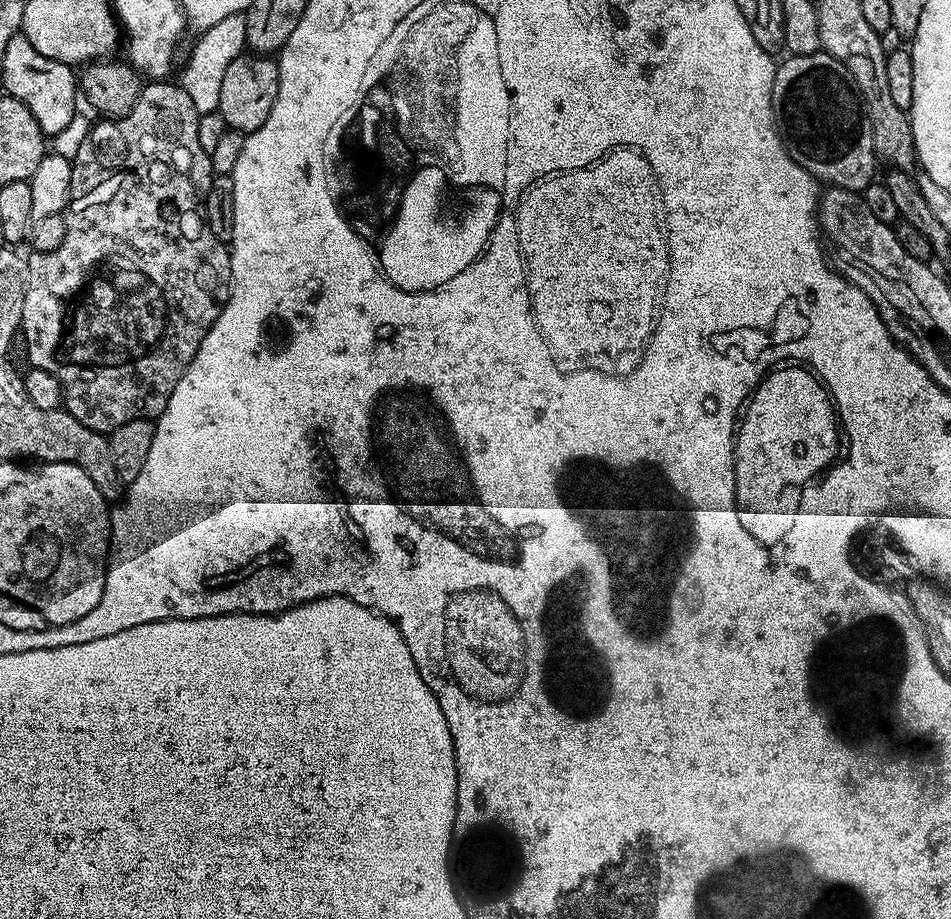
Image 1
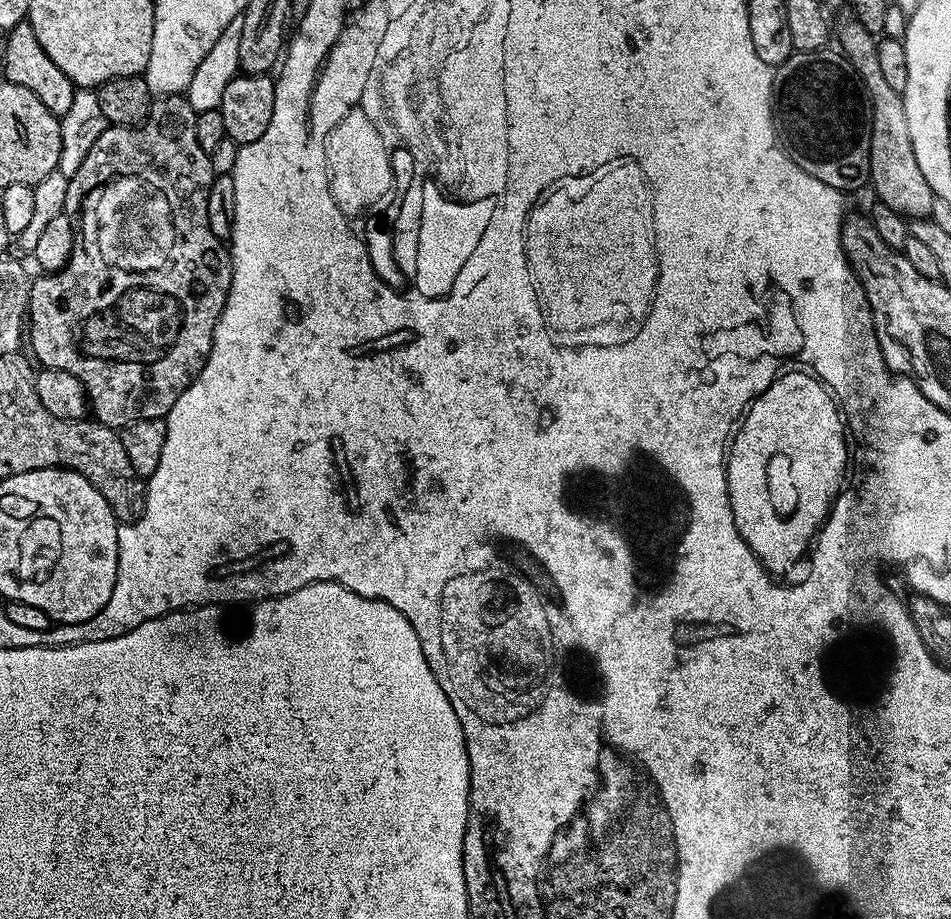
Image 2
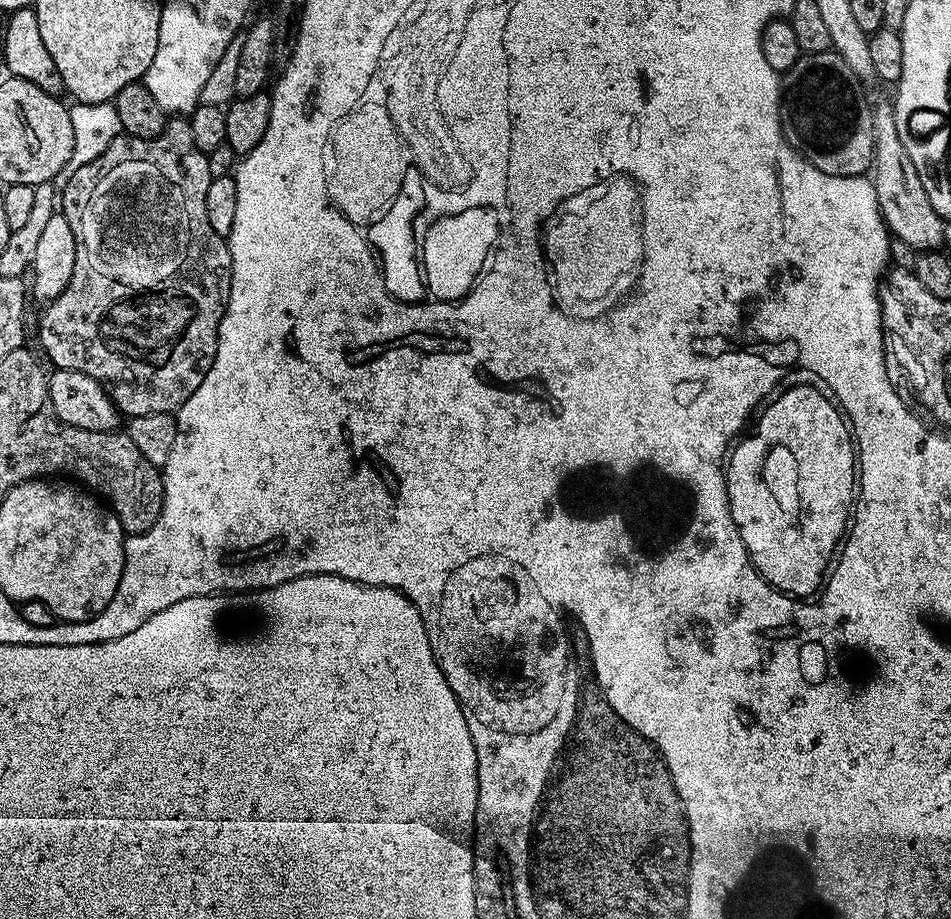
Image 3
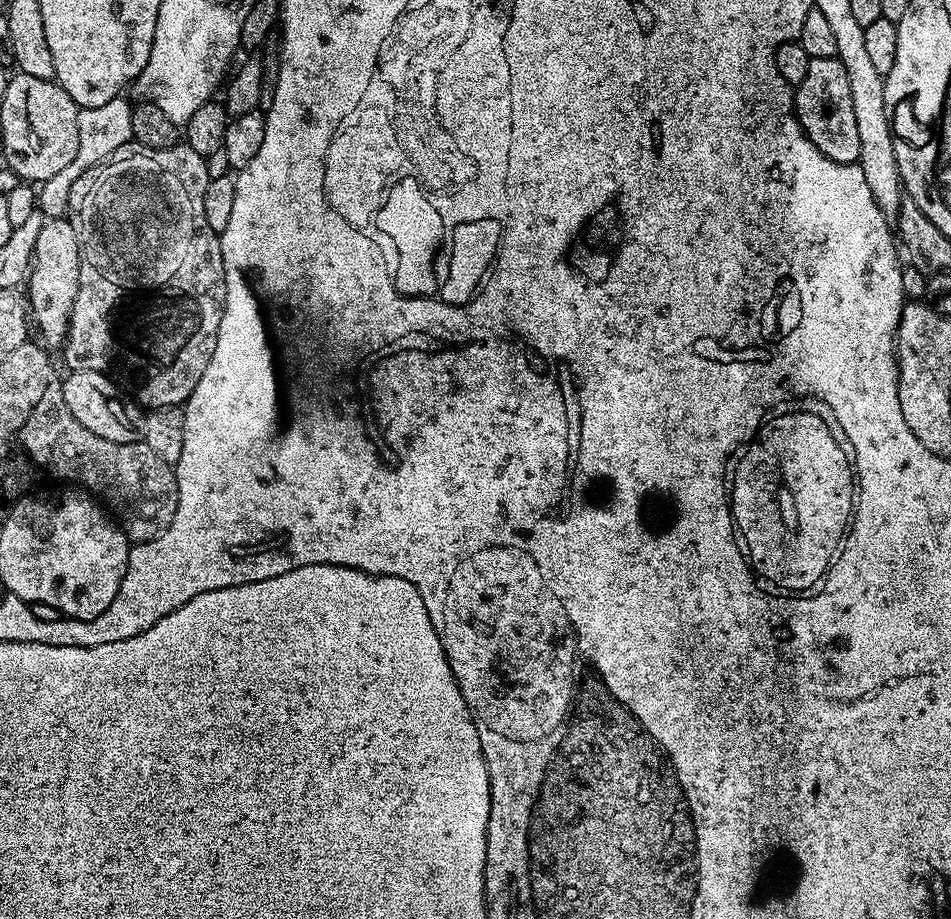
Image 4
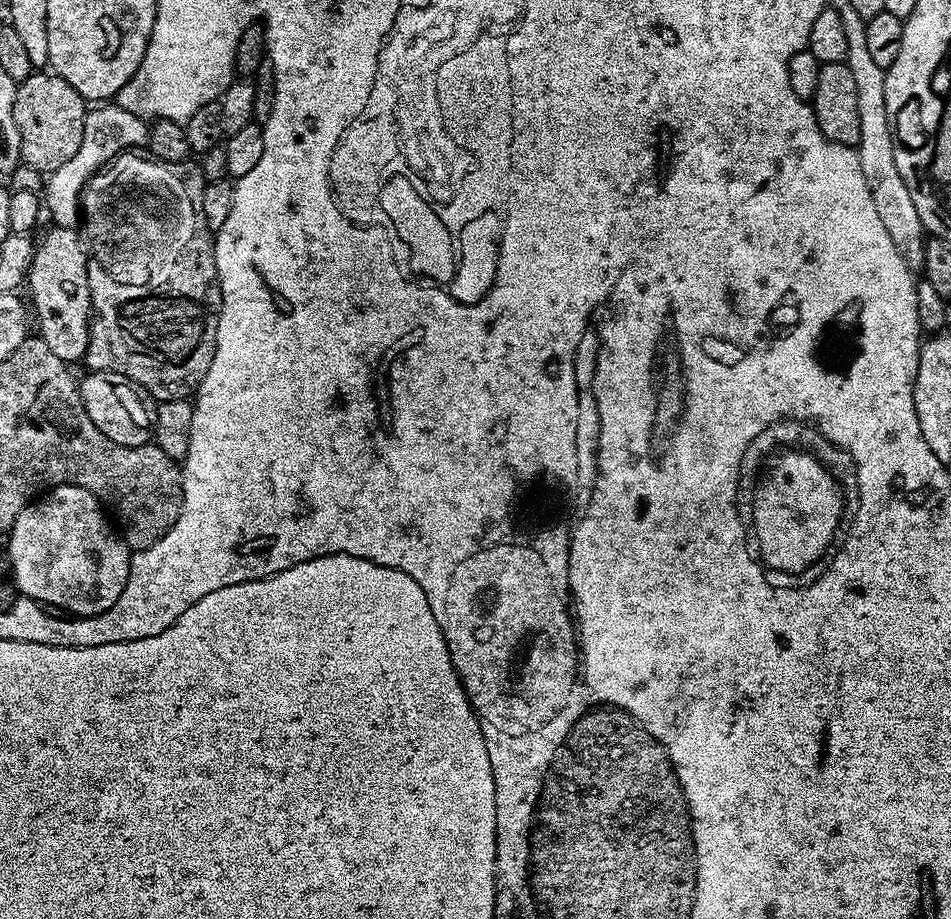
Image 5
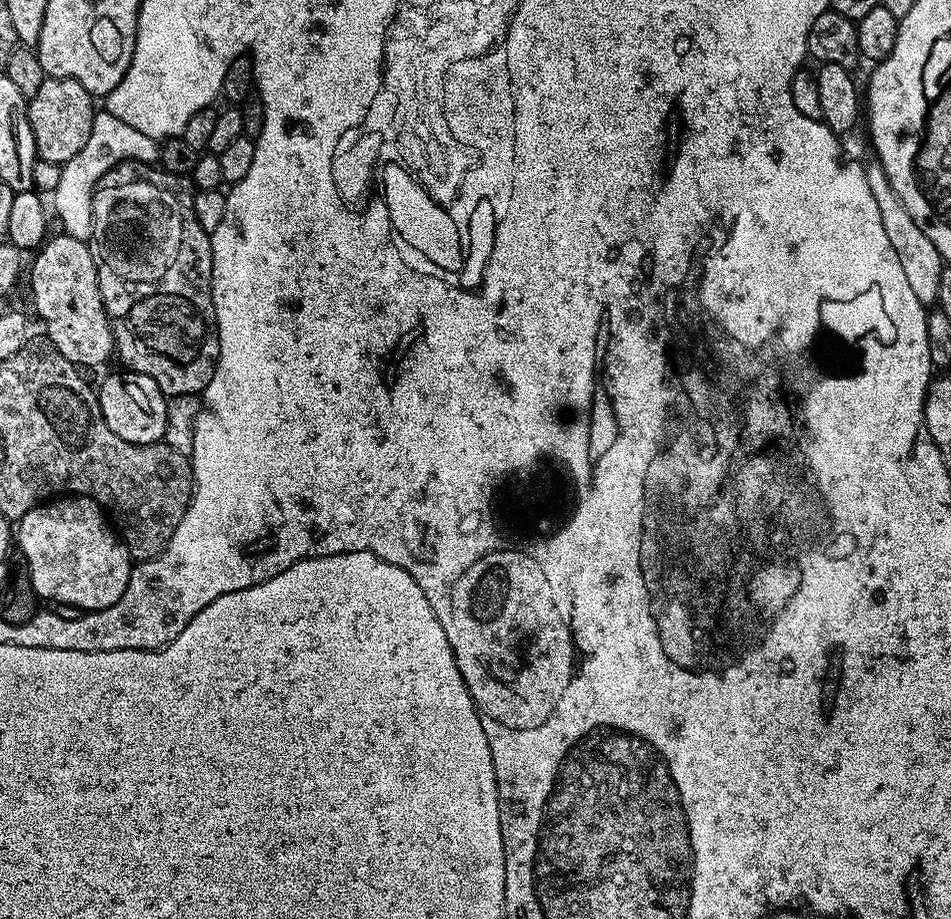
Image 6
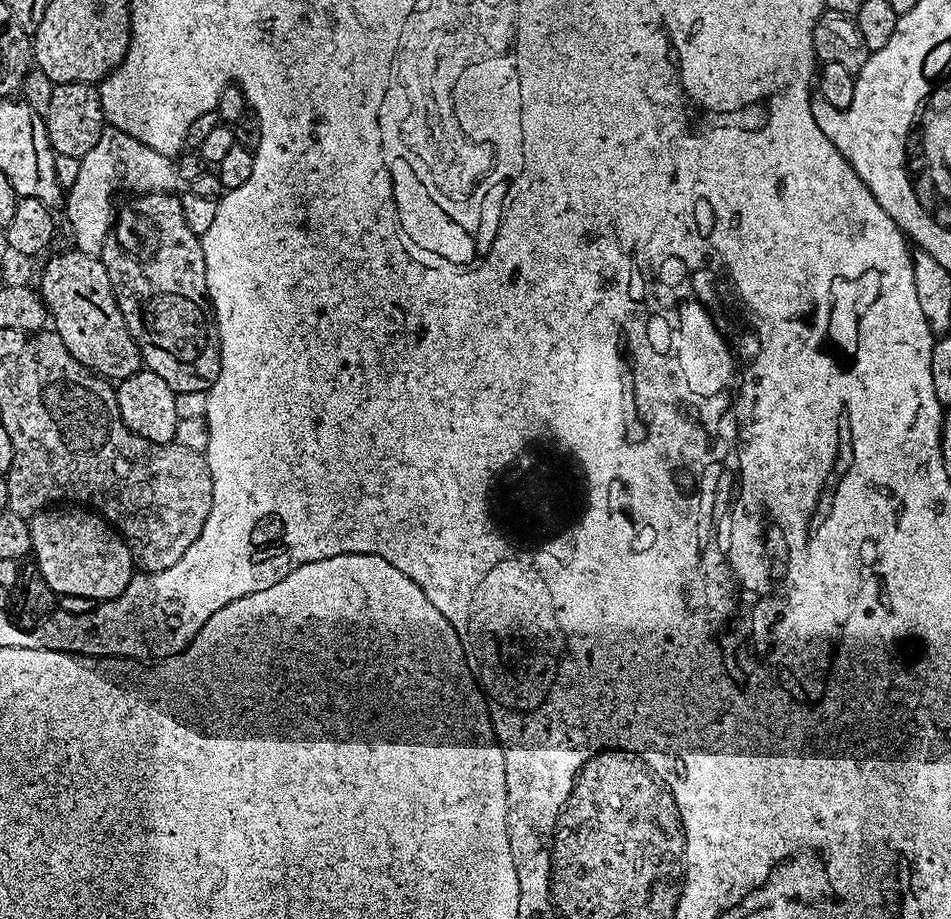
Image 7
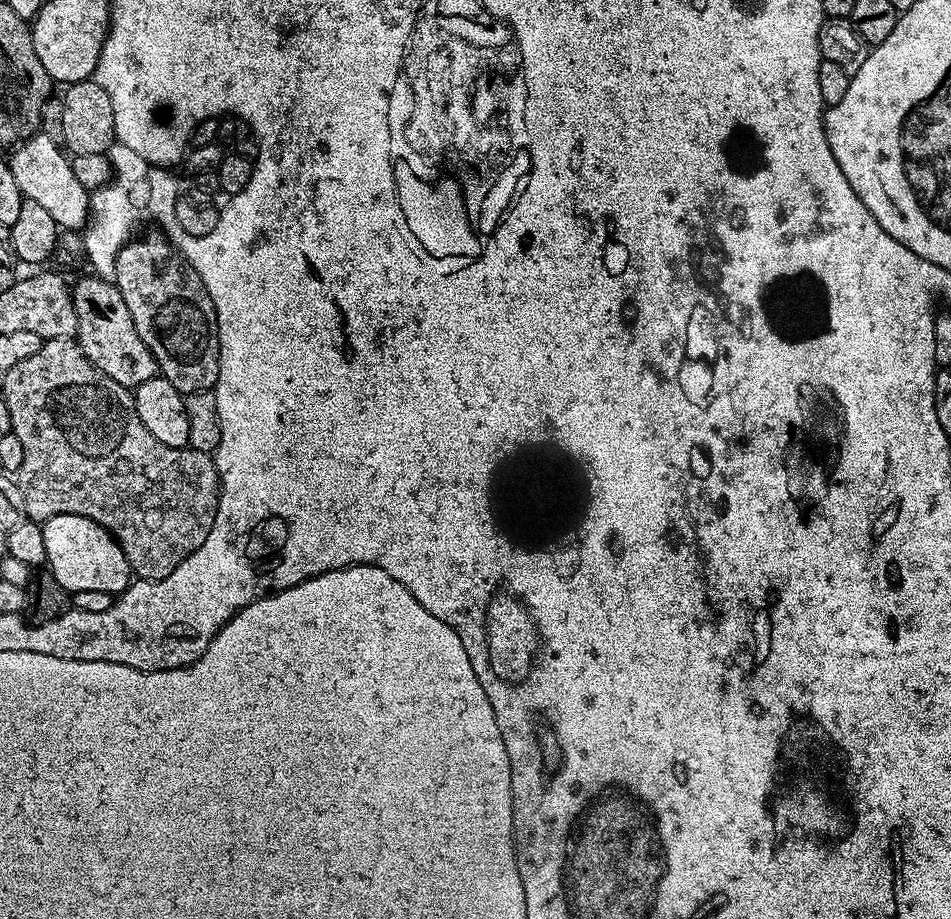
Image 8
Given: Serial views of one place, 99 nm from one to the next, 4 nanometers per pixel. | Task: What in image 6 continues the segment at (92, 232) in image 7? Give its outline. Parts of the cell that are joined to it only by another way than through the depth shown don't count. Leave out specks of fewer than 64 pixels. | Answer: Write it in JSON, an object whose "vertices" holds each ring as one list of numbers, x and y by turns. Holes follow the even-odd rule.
{"vertices":[[106,110,97,111,90,130,89,141,74,156,61,165,58,186,50,196,53,213,63,224,67,236,88,241,92,234,93,191,102,177,113,171,116,164,128,158,138,162,155,163,159,159,159,143,139,133,134,126,119,121]]}

